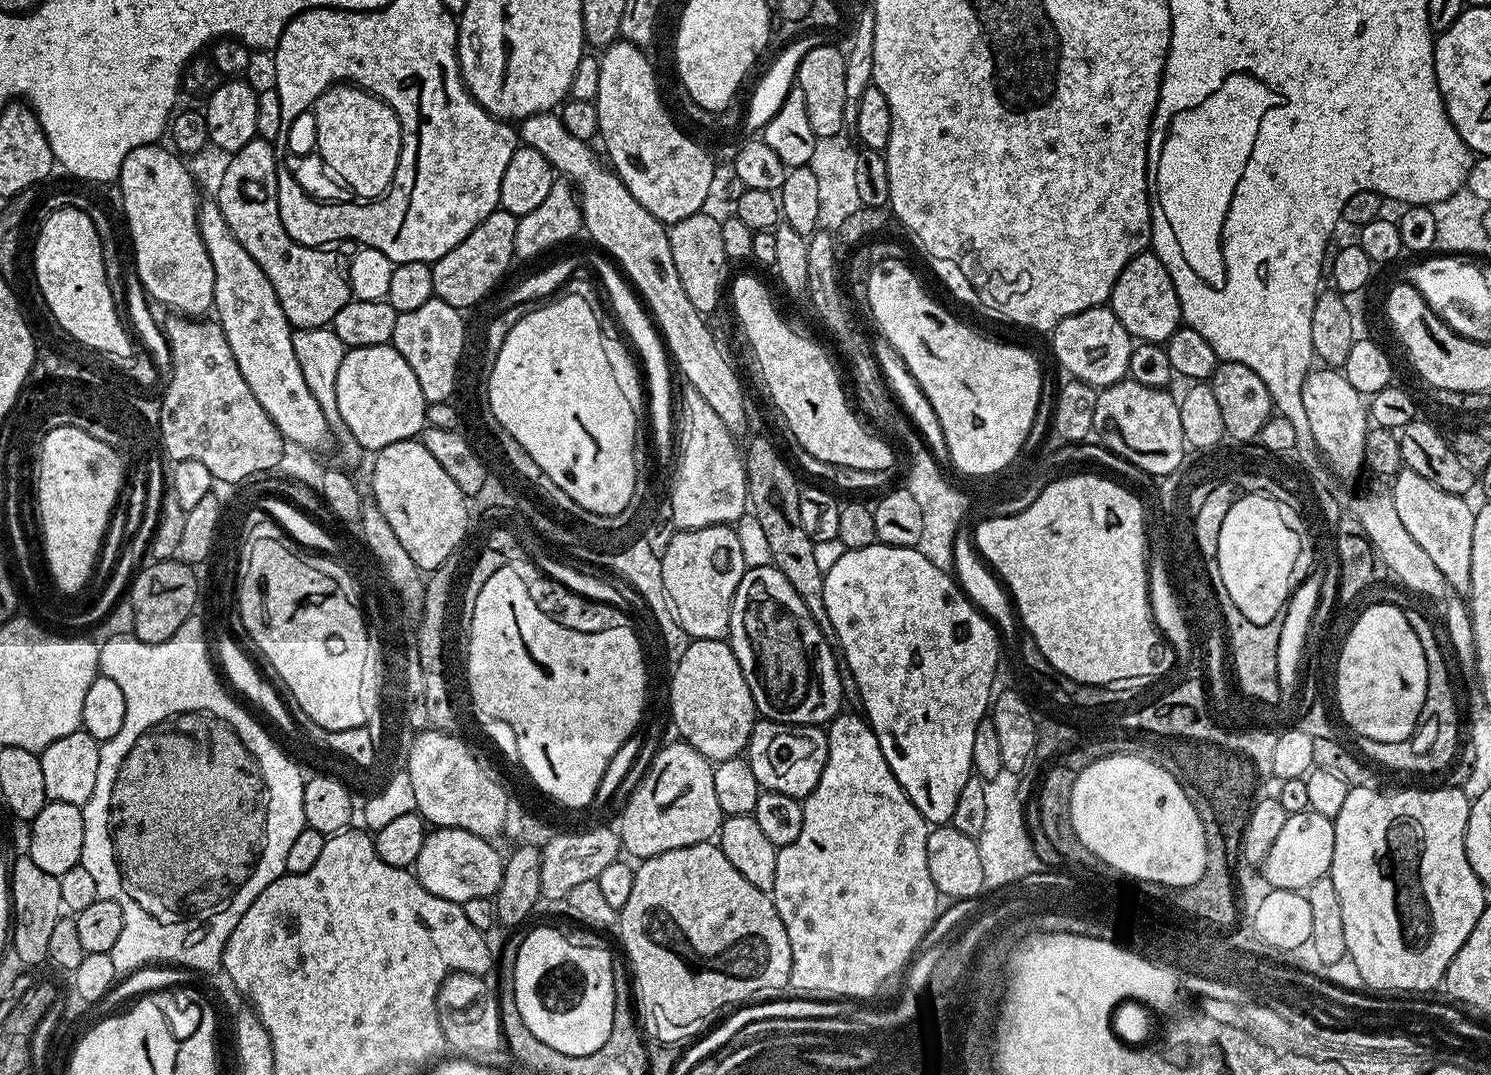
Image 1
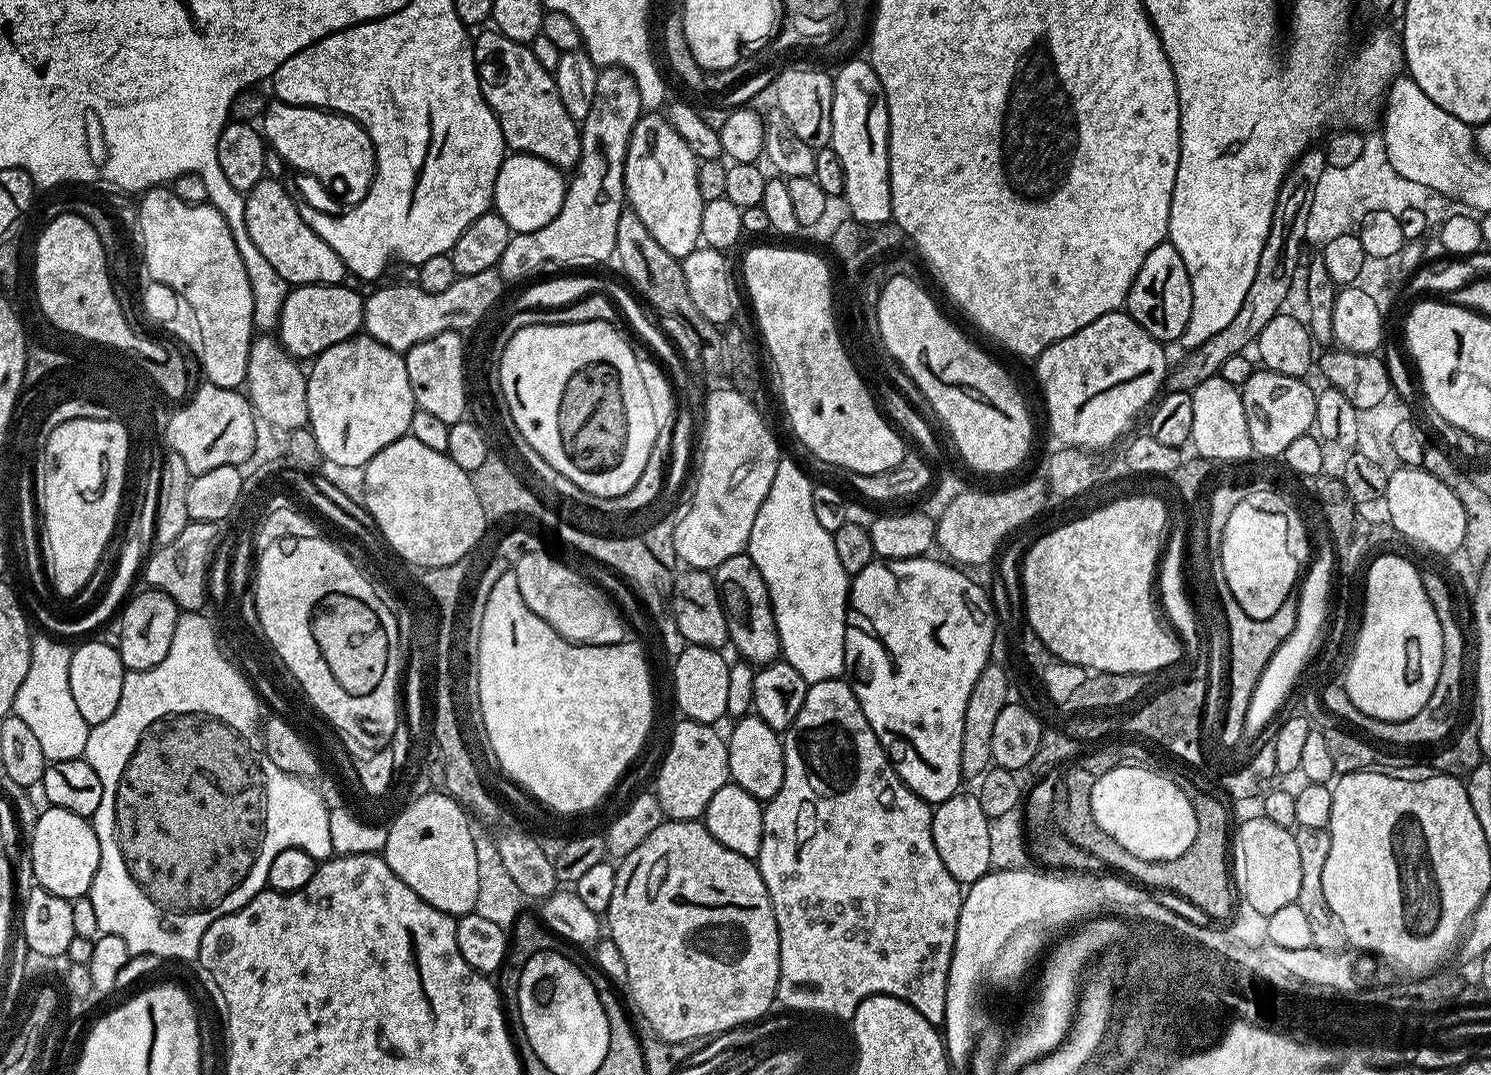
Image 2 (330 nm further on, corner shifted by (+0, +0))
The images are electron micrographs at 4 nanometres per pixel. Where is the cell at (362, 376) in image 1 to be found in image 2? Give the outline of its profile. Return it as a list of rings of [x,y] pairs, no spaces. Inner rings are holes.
[[[357,334],[330,346],[310,367],[306,372],[307,427],[317,439],[323,459],[360,470],[383,448],[409,435],[410,418],[417,406],[401,353],[382,346],[373,336]]]

